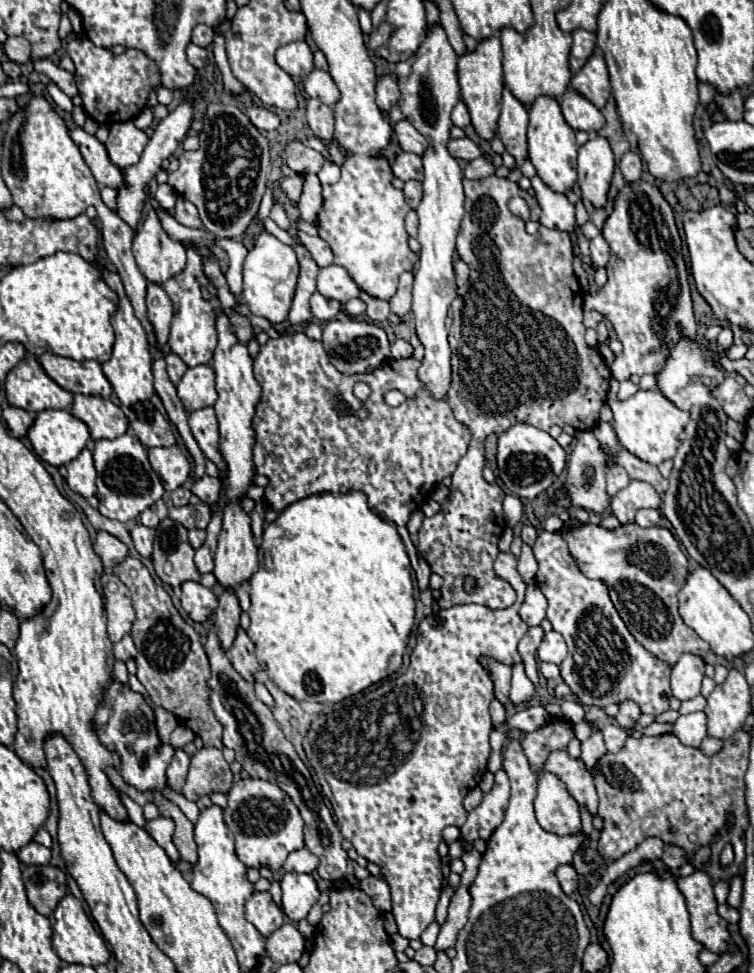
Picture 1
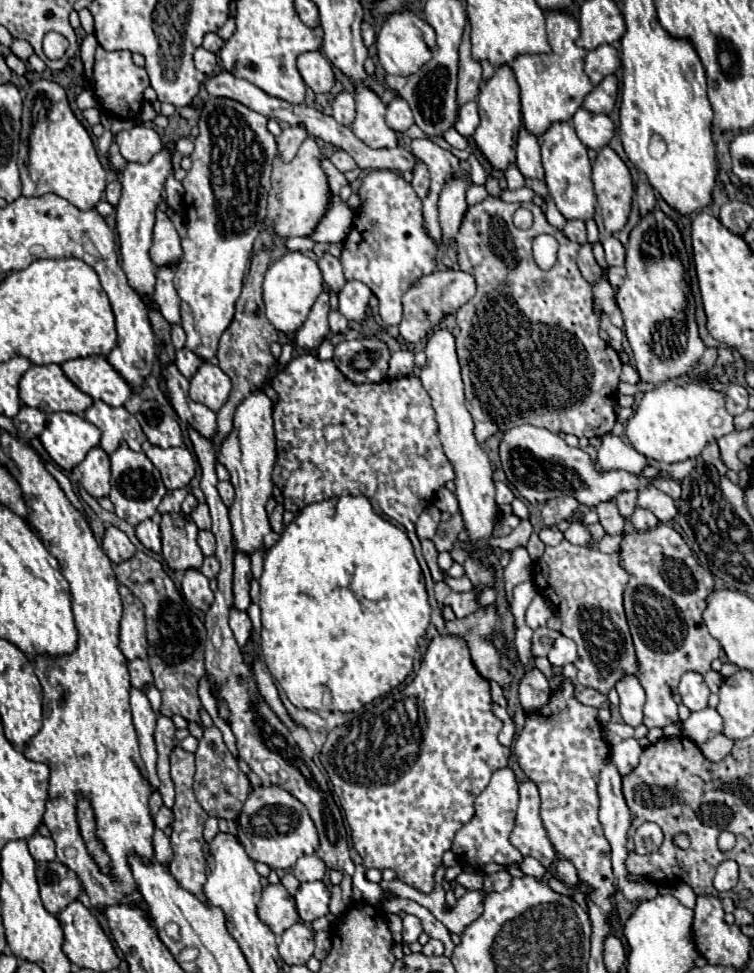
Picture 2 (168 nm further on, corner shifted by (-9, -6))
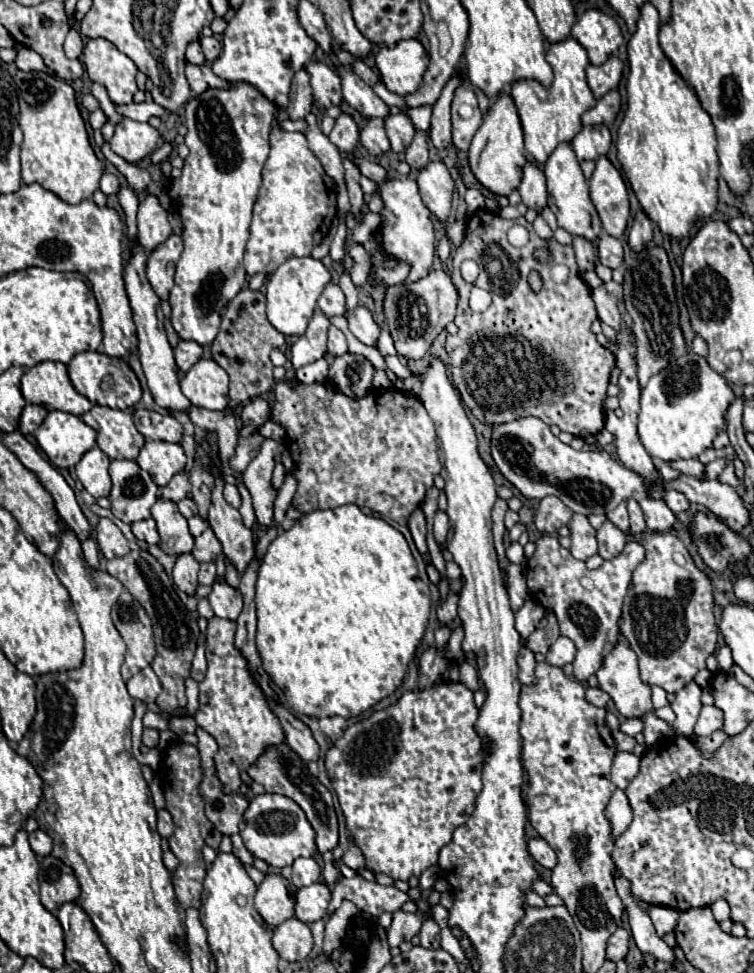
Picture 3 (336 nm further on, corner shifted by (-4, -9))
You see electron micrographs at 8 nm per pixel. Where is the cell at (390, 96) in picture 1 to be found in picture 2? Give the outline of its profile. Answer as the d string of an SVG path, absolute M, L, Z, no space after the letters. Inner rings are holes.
M395 97L389 107L387 107L387 125L395 131L395 133L405 133L415 121L413 121L413 113L407 105L407 101L403 101L401 97Z

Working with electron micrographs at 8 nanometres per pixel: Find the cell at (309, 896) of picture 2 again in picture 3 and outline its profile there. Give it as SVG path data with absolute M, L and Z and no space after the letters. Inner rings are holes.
M314 882L296 892L296 918L310 924L326 916L330 902L330 890L324 882Z

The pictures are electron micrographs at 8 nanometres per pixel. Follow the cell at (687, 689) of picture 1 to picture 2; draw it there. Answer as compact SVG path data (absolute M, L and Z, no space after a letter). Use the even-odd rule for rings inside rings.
M685 673L681 677L681 683L677 687L683 705L689 711L701 711L707 707L707 699L709 699L709 687L703 679L703 675L699 673Z

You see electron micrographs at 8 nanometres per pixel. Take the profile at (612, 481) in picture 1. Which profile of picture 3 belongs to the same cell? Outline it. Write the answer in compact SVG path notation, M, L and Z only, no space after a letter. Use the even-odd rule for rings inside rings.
M622 502L618 508L614 508L612 512L606 514L608 520L614 522L614 526L618 526L622 532L628 530L628 510L626 510L626 502Z

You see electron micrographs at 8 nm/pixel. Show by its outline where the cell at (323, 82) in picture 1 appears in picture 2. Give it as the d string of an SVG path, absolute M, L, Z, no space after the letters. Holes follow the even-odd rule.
M343 91L339 97L331 101L331 107L333 107L335 121L351 127L351 123L355 121L355 99L347 91Z

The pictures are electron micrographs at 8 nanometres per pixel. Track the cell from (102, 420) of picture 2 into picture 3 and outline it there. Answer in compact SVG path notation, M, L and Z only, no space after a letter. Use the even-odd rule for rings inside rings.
M94 406L82 420L98 432L98 446L110 460L134 460L144 446L144 436L136 430L128 412L112 410L108 406Z

